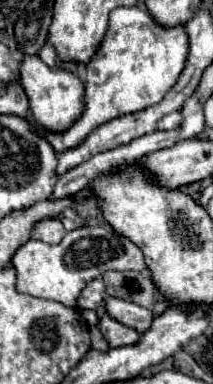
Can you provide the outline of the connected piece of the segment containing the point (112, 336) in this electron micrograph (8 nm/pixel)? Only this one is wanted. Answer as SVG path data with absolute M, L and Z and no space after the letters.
M104 315L98 323L104 339L108 341L110 347L124 347L124 345L136 345L140 339L140 333L136 333L134 329L118 323L116 319L112 319L110 315Z

